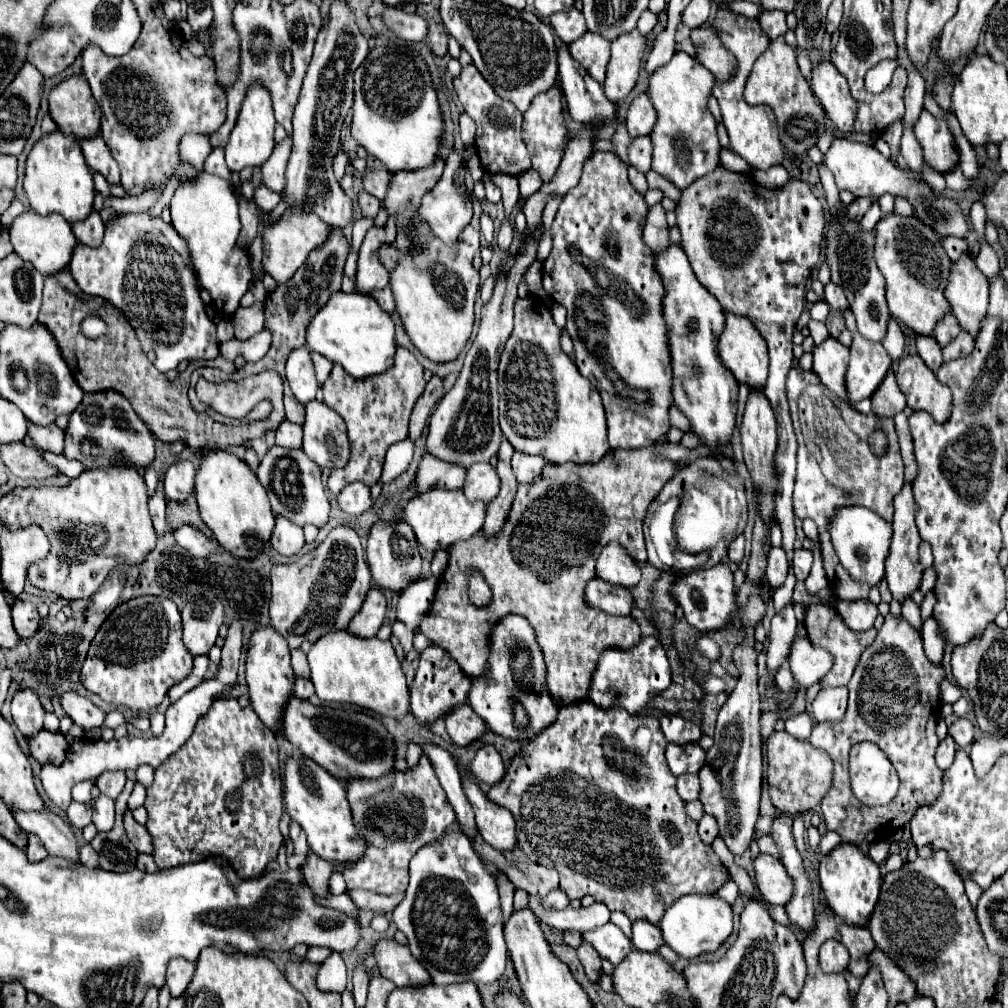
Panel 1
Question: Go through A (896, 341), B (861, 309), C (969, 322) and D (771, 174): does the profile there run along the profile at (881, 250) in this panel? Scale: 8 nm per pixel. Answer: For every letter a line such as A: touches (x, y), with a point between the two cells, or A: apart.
A: touches (897, 320)
B: touches (881, 274)
C: touches (945, 286)
D: apart

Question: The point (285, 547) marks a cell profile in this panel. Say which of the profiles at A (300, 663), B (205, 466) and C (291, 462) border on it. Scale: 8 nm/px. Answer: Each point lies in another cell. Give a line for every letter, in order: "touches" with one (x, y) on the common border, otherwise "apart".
A: apart
B: touches (272, 531)
C: touches (289, 519)

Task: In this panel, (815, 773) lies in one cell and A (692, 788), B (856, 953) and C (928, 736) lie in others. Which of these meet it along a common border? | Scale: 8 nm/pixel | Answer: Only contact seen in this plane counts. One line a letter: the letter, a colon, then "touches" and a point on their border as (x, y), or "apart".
A: apart
B: apart
C: touches (832, 768)

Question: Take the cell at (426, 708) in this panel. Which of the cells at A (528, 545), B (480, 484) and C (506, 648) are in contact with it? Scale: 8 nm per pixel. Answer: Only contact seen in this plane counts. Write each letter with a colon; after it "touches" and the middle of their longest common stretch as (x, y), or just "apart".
A: touches (452, 658)
B: apart
C: touches (468, 689)

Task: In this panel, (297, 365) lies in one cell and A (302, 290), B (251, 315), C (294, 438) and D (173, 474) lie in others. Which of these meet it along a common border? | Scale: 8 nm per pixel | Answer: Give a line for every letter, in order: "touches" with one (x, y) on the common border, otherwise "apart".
A: touches (287, 358)
B: apart
C: apart
D: apart

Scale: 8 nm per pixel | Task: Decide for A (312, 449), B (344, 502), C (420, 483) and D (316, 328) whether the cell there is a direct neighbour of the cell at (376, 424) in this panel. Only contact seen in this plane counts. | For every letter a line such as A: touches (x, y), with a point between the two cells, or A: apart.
A: touches (346, 433)
B: touches (350, 483)
C: apart
D: touches (368, 375)

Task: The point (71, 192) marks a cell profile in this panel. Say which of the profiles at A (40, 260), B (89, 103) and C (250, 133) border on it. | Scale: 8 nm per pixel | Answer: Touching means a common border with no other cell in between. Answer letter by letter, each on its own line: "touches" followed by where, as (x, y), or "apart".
A: touches (50, 213)
B: touches (68, 133)
C: apart

